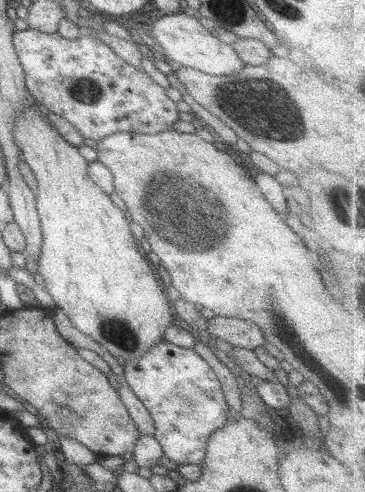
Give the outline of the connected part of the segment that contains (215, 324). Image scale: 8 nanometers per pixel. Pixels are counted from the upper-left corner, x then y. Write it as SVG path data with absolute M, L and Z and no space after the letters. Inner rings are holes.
M214 316L206 320L205 332L209 340L219 338L232 347L253 349L265 343L259 327L248 320Z

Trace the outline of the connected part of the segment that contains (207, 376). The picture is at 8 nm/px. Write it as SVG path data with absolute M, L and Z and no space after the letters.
M161 340L153 344L147 354L127 361L122 370L129 389L149 411L154 439L161 445L162 454L177 464L199 465L205 456L205 442L209 434L225 424L229 409L213 369L192 348L181 348Z

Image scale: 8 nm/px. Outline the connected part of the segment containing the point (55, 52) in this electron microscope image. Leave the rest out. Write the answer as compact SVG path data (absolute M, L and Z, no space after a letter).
M28 28L14 31L11 40L24 71L27 93L49 113L65 118L83 139L97 142L119 132L153 135L170 130L171 124L180 120L176 103L166 96L165 89L155 84L142 69L129 66L95 36L80 35L79 38L65 39L56 32L45 33Z

